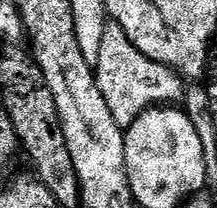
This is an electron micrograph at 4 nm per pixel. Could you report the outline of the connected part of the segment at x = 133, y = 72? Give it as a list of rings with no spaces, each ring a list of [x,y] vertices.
[[[108,21],[105,33],[101,35],[101,53],[97,55],[93,69],[101,96],[105,96],[109,112],[113,112],[113,120],[124,128],[132,126],[147,110],[184,101],[184,79],[165,64],[149,60],[149,56],[145,56],[145,52],[141,52],[129,36],[125,36],[125,28],[115,22]]]

